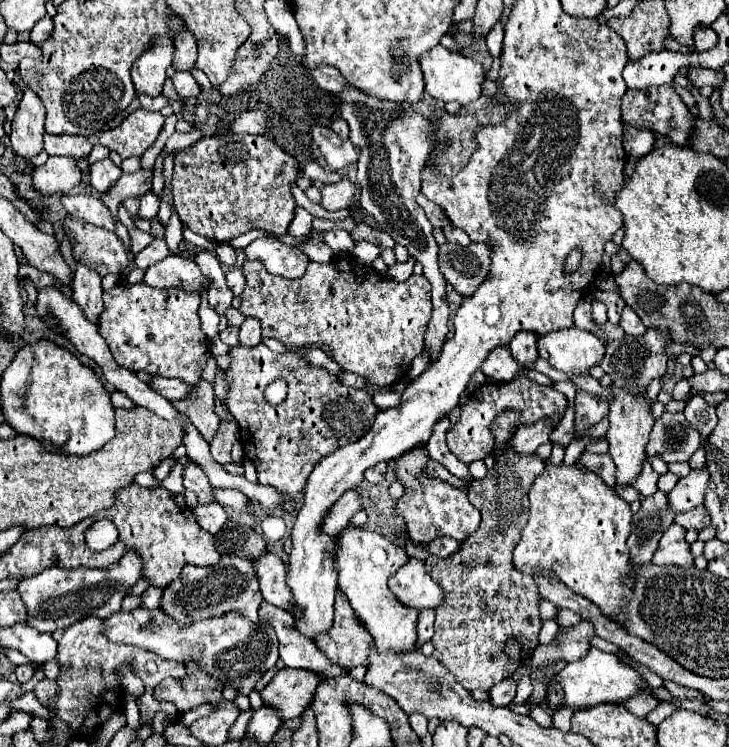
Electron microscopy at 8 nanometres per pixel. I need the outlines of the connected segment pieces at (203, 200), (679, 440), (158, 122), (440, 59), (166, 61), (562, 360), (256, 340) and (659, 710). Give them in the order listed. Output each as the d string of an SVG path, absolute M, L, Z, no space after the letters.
M217 134L203 136L197 144L177 152L175 156L175 172L173 172L173 200L181 222L215 242L227 242L245 234L253 228L261 228L273 232L277 236L287 234L287 228L293 220L295 200L289 190L289 182L297 180L297 160L277 146L269 136L253 136L253 134Z
M663 412L651 430L645 446L647 456L659 456L663 462L689 462L701 446L701 434L687 422L683 412Z
M137 108L121 126L101 134L99 142L109 150L123 156L141 156L157 139L165 117L161 112L153 114L149 110Z
M437 44L433 50L421 54L419 66L423 72L423 80L425 80L425 90L435 100L443 100L443 102L457 100L461 106L465 106L469 102L475 102L481 96L481 84L485 80L483 66L471 58L461 56L455 50L449 50L449 48L443 48L441 44Z
M157 38L149 52L141 54L131 70L131 80L137 94L147 94L151 98L159 96L165 82L165 70L171 66L173 40Z
M573 326L537 336L537 350L541 358L561 372L589 374L589 368L601 362L605 344L595 334Z
M245 318L245 322L241 324L239 344L247 346L247 348L261 344L261 324L255 318Z
M661 702L651 714L647 714L645 720L651 722L653 726L659 726L659 724L661 724L665 718L669 718L675 710L679 710L679 708L677 708L673 702Z

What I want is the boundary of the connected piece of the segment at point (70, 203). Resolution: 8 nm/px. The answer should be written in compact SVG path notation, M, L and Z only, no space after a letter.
M65 194L61 202L69 214L77 214L79 218L93 222L95 226L105 226L107 230L115 230L115 220L111 216L111 210L99 198L89 194Z

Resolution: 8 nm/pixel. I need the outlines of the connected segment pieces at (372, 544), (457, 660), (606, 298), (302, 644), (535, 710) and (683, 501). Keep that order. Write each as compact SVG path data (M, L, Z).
M347 524L337 534L337 546L333 552L333 564L339 574L339 590L347 596L355 614L365 622L367 630L375 638L379 652L405 652L417 648L417 616L419 612L407 610L389 590L385 576L385 560L403 560L407 552L393 546L385 536L371 534L369 530Z
M501 450L487 478L473 480L469 486L469 502L481 512L479 528L461 542L455 554L447 558L427 556L425 560L425 570L445 592L445 600L437 608L435 636L431 638L435 646L433 656L445 664L467 690L489 692L497 682L519 668L519 664L513 664L505 654L507 640L519 644L521 658L539 644L537 636L543 624L539 616L539 588L533 578L517 572L511 562L513 546L529 516L527 492L543 470L543 460L535 454L523 456Z
M593 292L593 298L601 300L607 306L607 314L609 314L609 322L613 326L619 326L621 320L621 312L625 308L625 300L621 298L621 294L617 292Z
M263 600L259 606L259 620L269 622L275 628L277 638L279 638L279 656L285 662L285 666L313 670L313 672L325 670L325 674L329 676L347 672L335 662L329 662L329 658L321 654L317 646L309 642L309 638L301 638L301 634L297 634L293 626L293 616L285 612L283 608L277 608Z
M527 700L528 706L531 708L530 717L540 726L542 727L550 727L552 726L552 717L550 714L542 707L542 705L533 705L530 704Z
M703 466L699 470L691 470L685 478L679 478L675 488L671 490L669 506L675 512L687 512L695 506L701 506L703 498L705 498L707 482L709 482L707 466Z

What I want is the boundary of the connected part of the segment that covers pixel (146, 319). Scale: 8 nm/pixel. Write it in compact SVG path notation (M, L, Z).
M121 282L109 292L103 292L105 310L99 332L113 358L117 358L117 364L133 372L149 372L197 384L205 366L203 352L209 350L197 314L199 302L201 298L197 298L197 294L183 294L183 290L157 290L143 282Z

